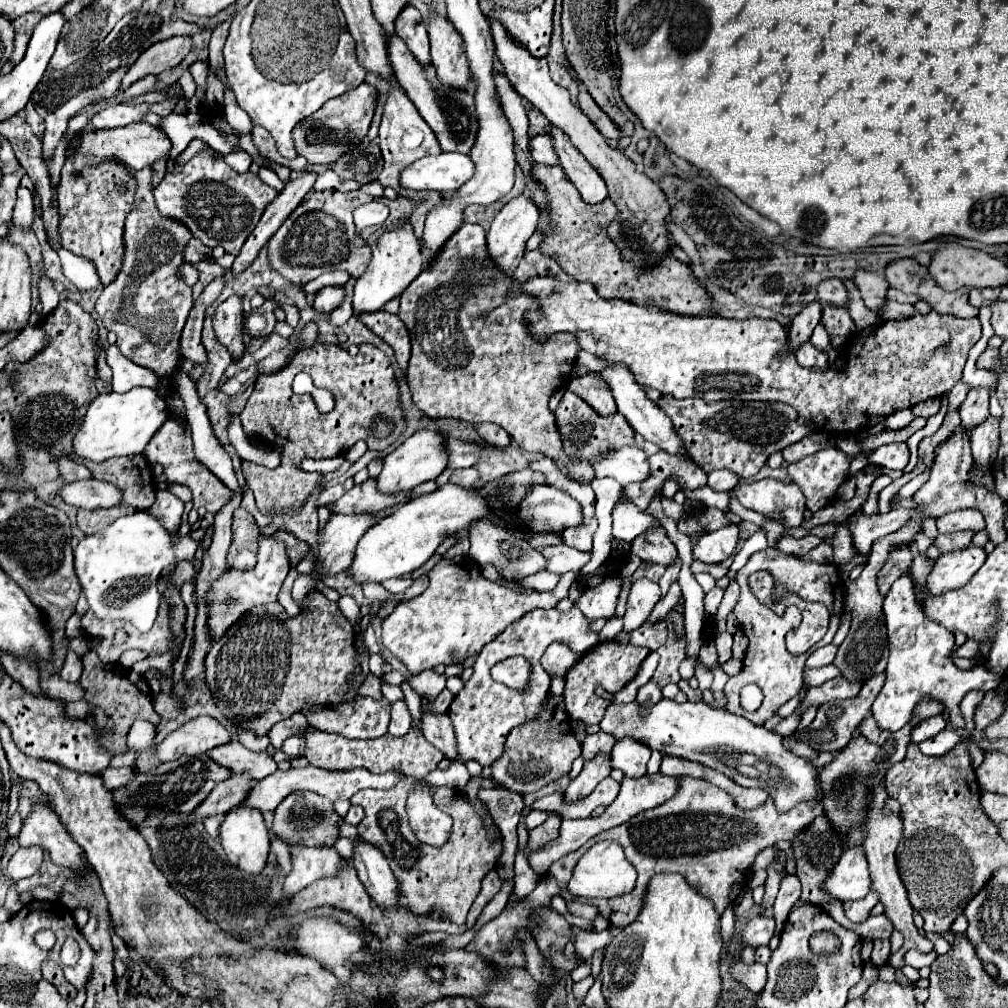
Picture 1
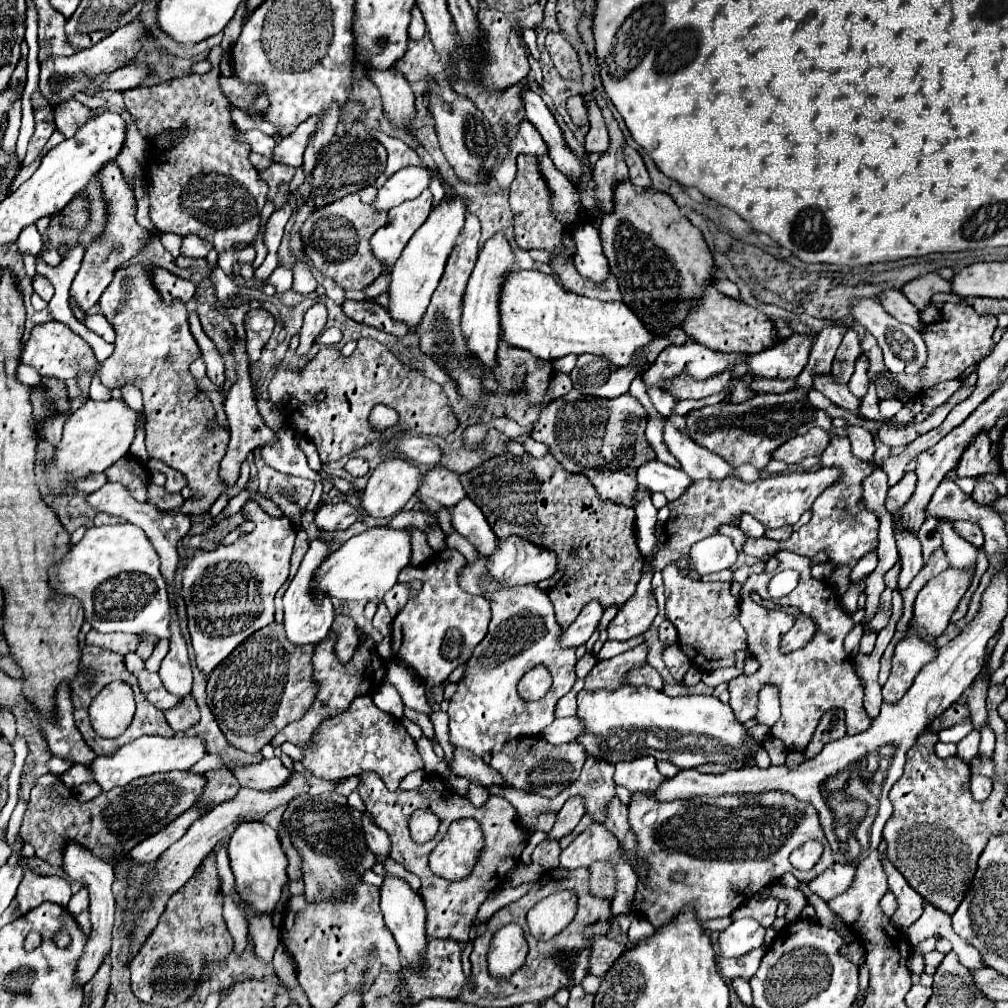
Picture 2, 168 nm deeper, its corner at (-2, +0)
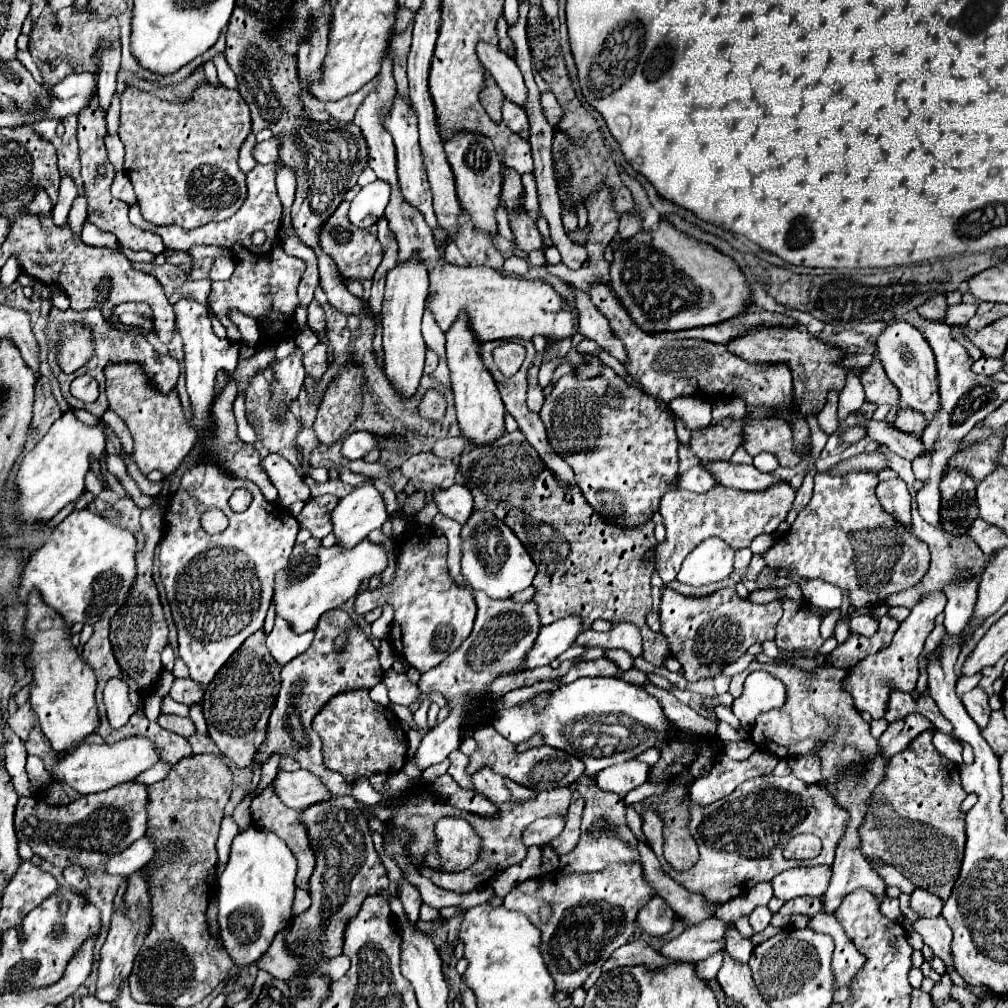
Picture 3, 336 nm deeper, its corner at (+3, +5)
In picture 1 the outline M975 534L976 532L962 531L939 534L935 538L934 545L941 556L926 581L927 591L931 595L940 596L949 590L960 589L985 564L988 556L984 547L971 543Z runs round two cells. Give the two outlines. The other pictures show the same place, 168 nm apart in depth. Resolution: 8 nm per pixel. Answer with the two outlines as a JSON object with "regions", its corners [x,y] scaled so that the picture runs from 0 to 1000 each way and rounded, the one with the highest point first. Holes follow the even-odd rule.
{"regions":[[[[954,527],[941,530],[932,530],[927,536],[927,541],[932,545],[934,550],[940,547],[948,547],[960,543],[964,538],[965,531],[968,528]]],[[[965,539],[960,543],[934,550],[920,573],[920,586],[924,590],[933,591],[941,585],[952,584],[967,571],[979,553],[976,543]]]]}

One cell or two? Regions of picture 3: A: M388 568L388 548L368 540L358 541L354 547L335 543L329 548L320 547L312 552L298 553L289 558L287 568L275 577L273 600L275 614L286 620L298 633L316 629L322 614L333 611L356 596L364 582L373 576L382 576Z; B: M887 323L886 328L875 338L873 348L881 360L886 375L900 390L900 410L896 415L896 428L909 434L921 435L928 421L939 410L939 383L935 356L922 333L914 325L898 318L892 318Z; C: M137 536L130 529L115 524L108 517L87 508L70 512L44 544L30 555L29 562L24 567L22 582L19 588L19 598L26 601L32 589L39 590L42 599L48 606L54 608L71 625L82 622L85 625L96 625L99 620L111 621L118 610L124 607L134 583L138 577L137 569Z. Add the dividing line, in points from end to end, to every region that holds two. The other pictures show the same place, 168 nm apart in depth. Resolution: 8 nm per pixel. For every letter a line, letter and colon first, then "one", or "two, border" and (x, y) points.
A: one
B: two, border (900, 408), (912, 407), (921, 412), (927, 421)
C: one

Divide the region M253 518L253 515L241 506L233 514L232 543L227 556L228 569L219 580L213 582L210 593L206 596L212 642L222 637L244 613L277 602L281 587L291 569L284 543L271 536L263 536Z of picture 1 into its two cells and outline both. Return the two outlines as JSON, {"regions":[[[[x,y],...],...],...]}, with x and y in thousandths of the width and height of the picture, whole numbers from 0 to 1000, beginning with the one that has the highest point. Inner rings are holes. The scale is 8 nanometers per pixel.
{"regions":[[[[239,502],[231,510],[230,539],[226,547],[226,563],[247,566],[255,560],[255,548],[259,529],[251,511]]],[[[259,532],[255,548],[255,560],[247,566],[239,566],[226,563],[217,575],[211,577],[208,588],[204,591],[206,598],[206,620],[210,637],[223,629],[229,620],[234,619],[242,608],[252,603],[263,602],[264,599],[275,597],[279,582],[287,569],[289,560],[282,539],[274,534]]]]}

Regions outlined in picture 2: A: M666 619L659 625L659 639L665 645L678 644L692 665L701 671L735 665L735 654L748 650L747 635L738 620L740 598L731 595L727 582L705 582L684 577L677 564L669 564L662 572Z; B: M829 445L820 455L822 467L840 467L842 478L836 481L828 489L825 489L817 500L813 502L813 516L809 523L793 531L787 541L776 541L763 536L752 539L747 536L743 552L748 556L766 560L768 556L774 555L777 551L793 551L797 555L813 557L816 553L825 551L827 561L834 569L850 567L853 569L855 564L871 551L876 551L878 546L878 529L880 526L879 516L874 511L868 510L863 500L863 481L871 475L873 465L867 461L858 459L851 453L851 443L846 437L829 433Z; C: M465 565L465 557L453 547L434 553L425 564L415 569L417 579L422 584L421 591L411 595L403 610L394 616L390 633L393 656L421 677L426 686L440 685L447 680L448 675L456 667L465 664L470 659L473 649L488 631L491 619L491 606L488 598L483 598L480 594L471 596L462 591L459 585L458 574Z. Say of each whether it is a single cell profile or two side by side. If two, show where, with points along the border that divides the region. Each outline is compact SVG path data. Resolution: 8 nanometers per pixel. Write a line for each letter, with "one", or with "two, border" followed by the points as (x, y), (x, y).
A: two, border (666, 619), (674, 626), (678, 643)
B: one
C: one

